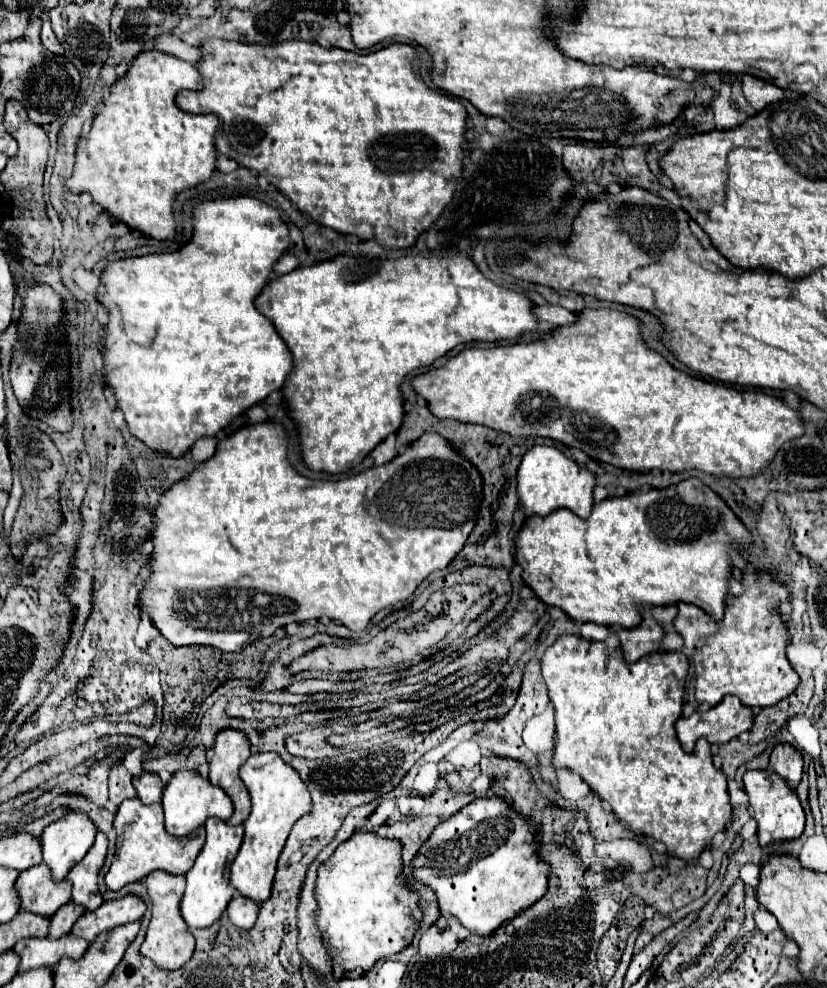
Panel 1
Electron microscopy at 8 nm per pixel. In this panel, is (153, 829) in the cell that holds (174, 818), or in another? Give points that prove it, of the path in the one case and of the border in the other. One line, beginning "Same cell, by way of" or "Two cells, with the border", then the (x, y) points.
Two cells, with the border (162, 804), (164, 826), (169, 835), (183, 838), (187, 837), (188, 834), (194, 833), (199, 827), (204, 827)

